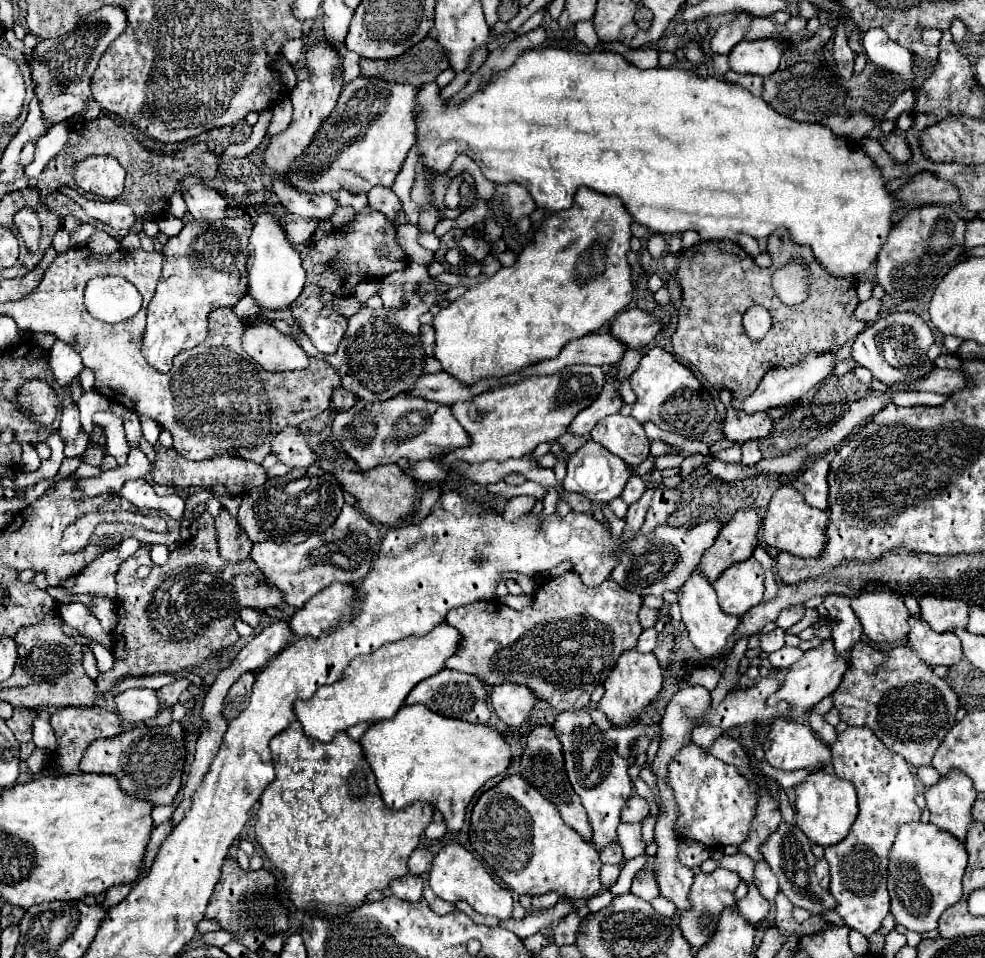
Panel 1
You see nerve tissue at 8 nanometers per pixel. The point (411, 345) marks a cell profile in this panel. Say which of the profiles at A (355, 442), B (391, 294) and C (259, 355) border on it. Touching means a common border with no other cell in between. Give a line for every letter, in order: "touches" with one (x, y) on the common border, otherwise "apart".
A: touches (379, 401)
B: touches (397, 308)
C: touches (304, 349)

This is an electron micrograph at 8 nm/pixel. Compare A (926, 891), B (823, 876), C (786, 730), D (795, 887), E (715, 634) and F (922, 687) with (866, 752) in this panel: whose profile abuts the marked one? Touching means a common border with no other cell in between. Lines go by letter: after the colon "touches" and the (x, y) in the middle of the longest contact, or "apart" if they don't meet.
A: touches (887, 860)
B: touches (828, 870)
C: touches (831, 756)
D: touches (834, 897)
E: apart
F: touches (880, 739)

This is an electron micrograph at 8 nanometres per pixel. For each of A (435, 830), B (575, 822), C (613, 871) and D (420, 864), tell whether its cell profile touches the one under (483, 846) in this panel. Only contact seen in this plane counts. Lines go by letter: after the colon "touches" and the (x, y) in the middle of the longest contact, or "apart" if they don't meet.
A: apart
B: touches (556, 807)
C: touches (599, 877)
D: apart

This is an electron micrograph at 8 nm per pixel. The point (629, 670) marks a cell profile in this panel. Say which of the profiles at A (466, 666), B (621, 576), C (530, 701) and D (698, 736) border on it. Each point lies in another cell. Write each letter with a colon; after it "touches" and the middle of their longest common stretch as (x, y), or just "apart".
A: touches (616, 662)
B: apart
C: apart
D: apart

